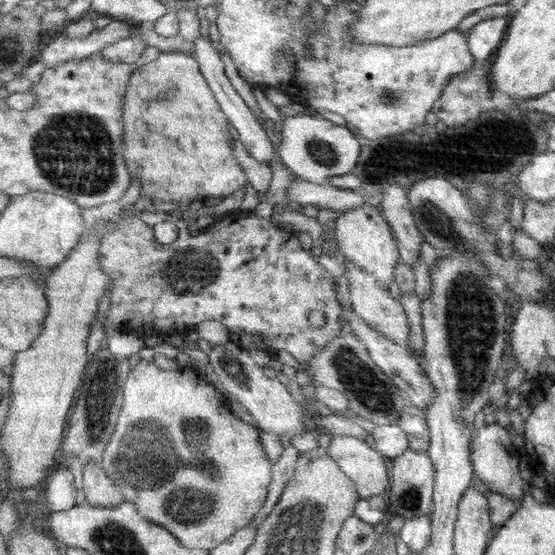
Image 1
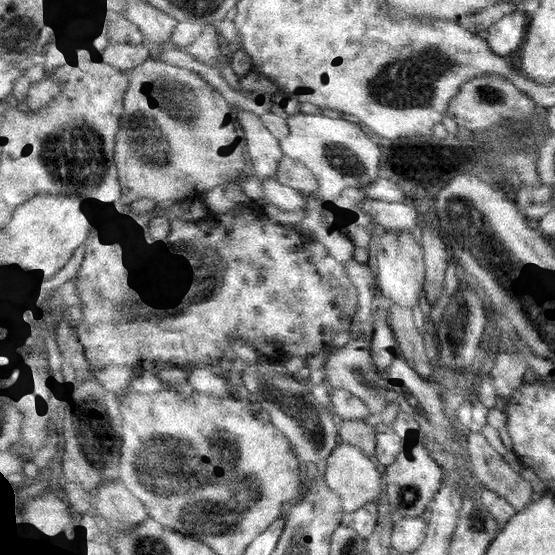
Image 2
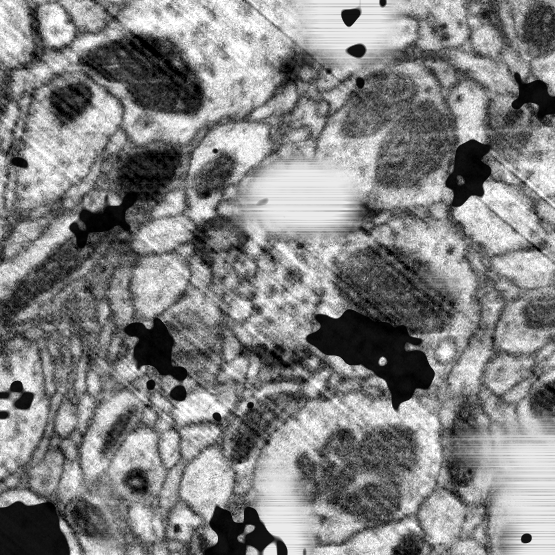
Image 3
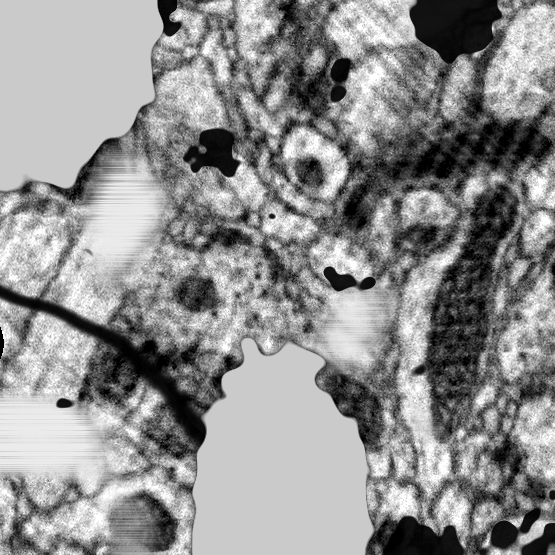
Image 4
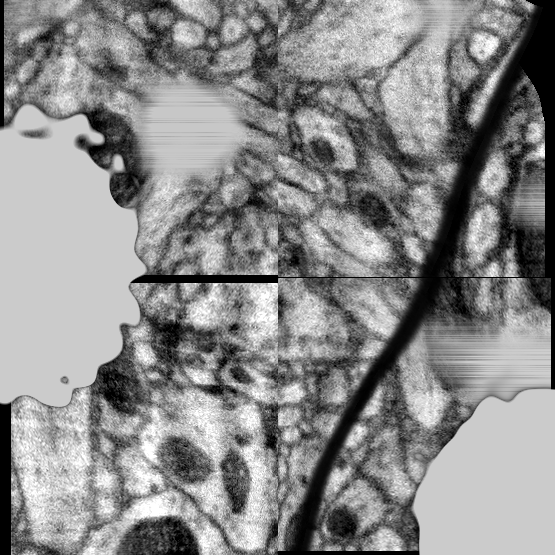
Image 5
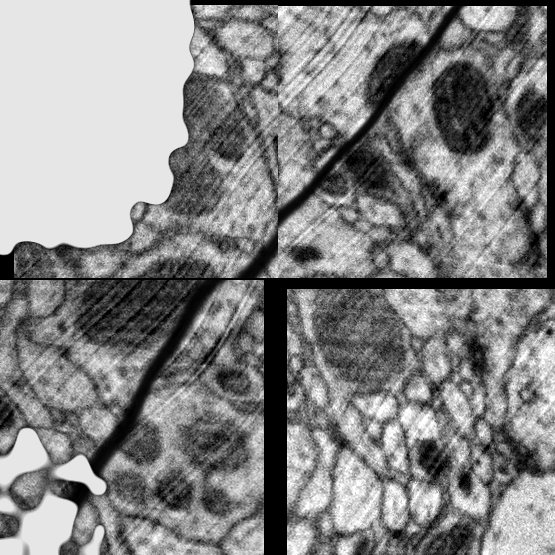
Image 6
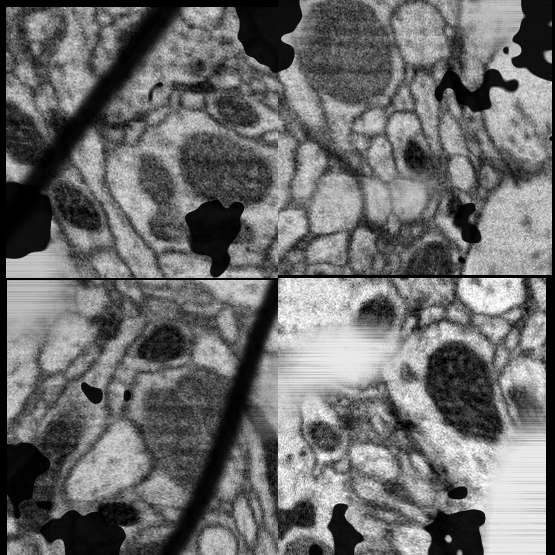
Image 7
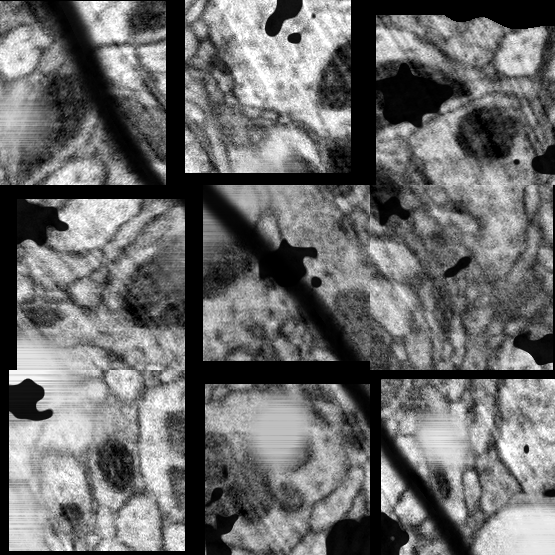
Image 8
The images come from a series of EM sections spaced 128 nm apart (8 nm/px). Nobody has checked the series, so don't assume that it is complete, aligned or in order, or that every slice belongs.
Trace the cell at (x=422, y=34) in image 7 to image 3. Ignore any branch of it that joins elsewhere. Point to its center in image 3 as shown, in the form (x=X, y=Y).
(x=156, y=281)

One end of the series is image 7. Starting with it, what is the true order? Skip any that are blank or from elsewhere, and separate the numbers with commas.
7, 6, 8, 3, 2, 1, 4, 5

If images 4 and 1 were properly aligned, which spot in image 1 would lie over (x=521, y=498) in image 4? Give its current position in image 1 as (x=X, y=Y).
(x=540, y=499)

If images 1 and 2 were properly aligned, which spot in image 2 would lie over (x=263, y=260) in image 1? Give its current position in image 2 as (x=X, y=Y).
(x=280, y=259)

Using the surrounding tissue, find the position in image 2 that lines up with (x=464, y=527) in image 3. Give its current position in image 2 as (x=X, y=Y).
(x=96, y=528)

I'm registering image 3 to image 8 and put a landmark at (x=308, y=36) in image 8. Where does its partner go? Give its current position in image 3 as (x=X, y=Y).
(x=209, y=32)

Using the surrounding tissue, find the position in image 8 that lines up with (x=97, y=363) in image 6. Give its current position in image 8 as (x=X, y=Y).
(x=139, y=348)

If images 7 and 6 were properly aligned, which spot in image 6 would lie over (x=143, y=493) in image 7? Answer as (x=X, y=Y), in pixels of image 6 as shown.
(x=147, y=224)

